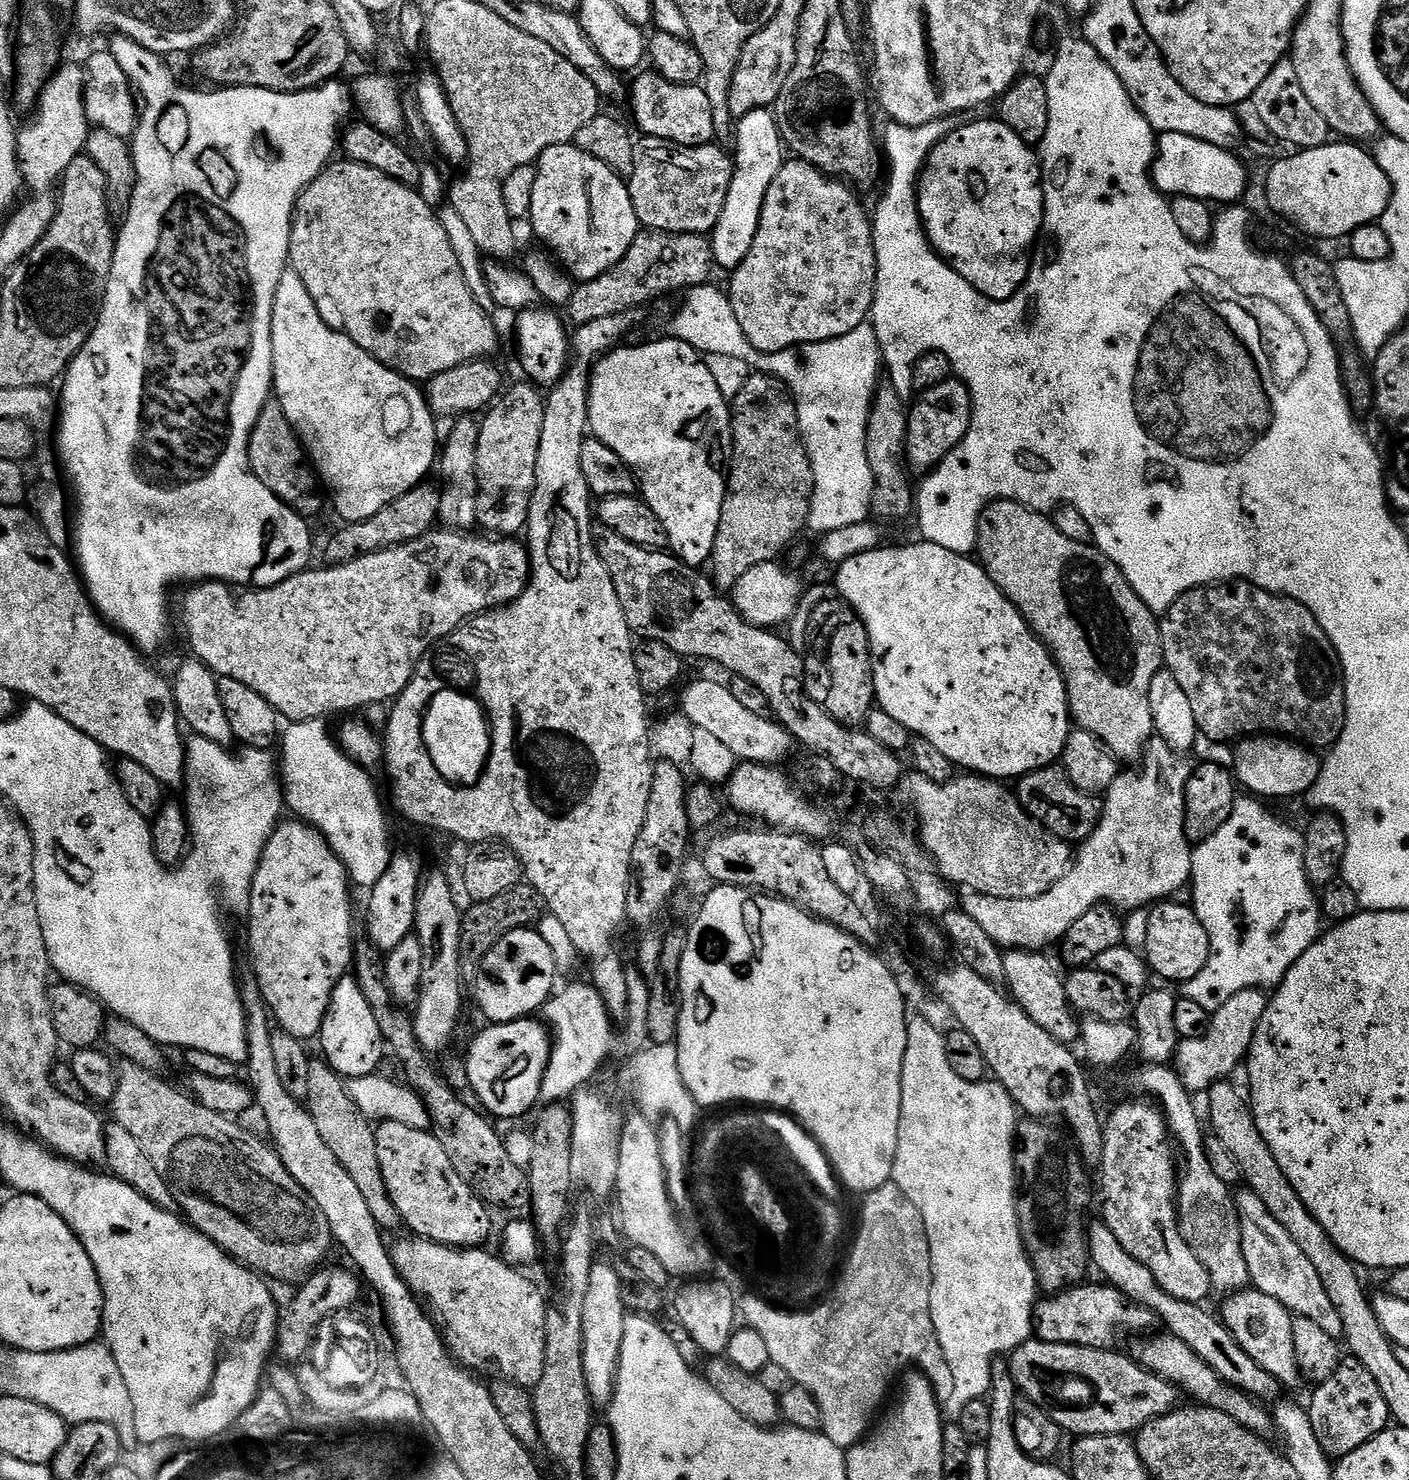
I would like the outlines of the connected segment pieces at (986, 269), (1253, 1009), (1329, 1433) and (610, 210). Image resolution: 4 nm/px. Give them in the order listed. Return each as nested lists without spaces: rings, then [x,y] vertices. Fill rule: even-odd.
[[[977,118],[973,124],[957,127],[956,131],[944,137],[929,153],[924,170],[918,177],[918,203],[920,205],[920,219],[924,231],[928,233],[928,242],[932,249],[943,260],[947,260],[950,267],[958,274],[962,274],[962,278],[966,278],[966,282],[970,286],[974,286],[974,290],[981,292],[987,300],[1009,300],[1012,295],[1028,283],[1030,271],[1028,255],[1031,254],[1036,239],[1042,236],[1044,227],[1044,182],[1040,179],[1040,157],[1037,149],[1033,145],[1022,142],[1022,138],[1018,138],[1018,134],[1014,134],[1014,130],[1010,130],[1010,126],[1006,126],[998,118],[992,118],[992,120]]]
[[[1247,988],[1242,990],[1240,994],[1234,994],[1234,998],[1230,998],[1225,1002],[1217,1012],[1211,1013],[1212,1021],[1206,1030],[1206,1034],[1202,1038],[1190,1038],[1189,1040],[1181,1040],[1176,1045],[1176,1054],[1174,1057],[1174,1071],[1180,1076],[1181,1083],[1184,1084],[1186,1090],[1193,1094],[1207,1093],[1208,1089],[1214,1084],[1218,1084],[1229,1079],[1228,1076],[1236,1067],[1245,1063],[1248,1051],[1252,1049],[1252,1039],[1256,1033],[1258,1022],[1262,1018],[1262,1014],[1266,1010],[1269,997],[1265,995],[1261,989]]]
[[[1355,1358],[1341,1359],[1338,1370],[1334,1370],[1330,1378],[1319,1381],[1315,1387],[1312,1401],[1306,1404],[1308,1417],[1322,1450],[1333,1461],[1358,1450],[1358,1446],[1366,1446],[1370,1438],[1389,1427],[1386,1398],[1382,1398],[1382,1390],[1378,1390],[1378,1382],[1374,1382],[1370,1370],[1366,1370],[1366,1366]]]
[[[575,143],[550,146],[540,155],[535,165],[536,181],[530,213],[535,239],[541,240],[545,245],[540,244],[577,281],[593,280],[606,274],[606,270],[610,270],[619,262],[626,254],[626,250],[630,250],[634,238],[642,231],[638,214],[634,214],[634,202],[628,193],[625,177],[610,170],[606,162],[598,162],[598,158],[590,158],[590,154],[577,148]]]

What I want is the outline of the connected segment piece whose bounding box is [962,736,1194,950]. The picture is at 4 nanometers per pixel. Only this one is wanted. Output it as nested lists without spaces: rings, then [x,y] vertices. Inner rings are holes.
[[[1153,736],[1148,740],[1144,750],[1142,759],[1133,772],[1128,770],[1121,771],[1119,776],[1114,778],[1114,782],[1108,787],[1107,792],[1102,796],[1102,807],[1100,809],[1100,821],[1094,830],[1094,834],[1090,834],[1090,838],[1079,845],[1078,851],[1075,853],[1071,868],[1067,874],[1058,882],[1054,882],[1054,886],[1050,886],[1050,890],[1046,890],[1046,894],[1038,894],[1038,898],[1030,898],[1029,900],[1003,900],[1002,898],[994,898],[987,896],[981,892],[965,891],[964,903],[962,903],[963,912],[968,914],[970,918],[974,918],[978,925],[989,934],[990,938],[1004,950],[1044,950],[1047,944],[1063,941],[1065,934],[1070,930],[1070,926],[1074,926],[1074,922],[1078,922],[1078,918],[1082,918],[1082,914],[1086,914],[1086,910],[1096,908],[1099,904],[1107,904],[1117,910],[1125,910],[1124,908],[1144,908],[1155,905],[1157,902],[1170,898],[1174,892],[1180,887],[1187,885],[1192,879],[1192,854],[1193,845],[1188,839],[1185,832],[1185,794],[1186,782],[1192,773],[1193,765],[1189,763],[1188,758],[1183,754],[1176,752],[1164,739]]]

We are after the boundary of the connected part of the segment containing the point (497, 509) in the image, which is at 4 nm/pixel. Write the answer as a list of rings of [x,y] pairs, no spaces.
[[[531,382],[523,383],[514,385],[509,392],[507,389],[483,413],[479,421],[478,486],[480,489],[476,524],[484,527],[485,529],[481,529],[485,533],[496,538],[512,538],[525,531],[532,491],[536,489],[538,442],[542,438],[545,397],[537,385]]]

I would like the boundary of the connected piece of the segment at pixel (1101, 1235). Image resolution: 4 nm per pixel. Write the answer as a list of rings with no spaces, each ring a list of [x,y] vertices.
[[[1094,1220],[1089,1223],[1088,1255],[1091,1265],[1095,1269],[1098,1268],[1099,1272],[1105,1276],[1101,1277],[1111,1287],[1119,1289],[1129,1301],[1150,1309],[1161,1325],[1164,1324],[1167,1327],[1165,1328],[1167,1333],[1186,1343],[1186,1346],[1190,1346],[1215,1373],[1219,1374],[1221,1380],[1264,1402],[1272,1399],[1275,1401],[1281,1395],[1281,1393],[1279,1394],[1281,1381],[1278,1377],[1262,1370],[1262,1366],[1258,1366],[1238,1346],[1237,1340],[1233,1338],[1219,1317],[1214,1318],[1203,1305],[1182,1302],[1162,1290],[1157,1279],[1154,1278],[1154,1274],[1151,1274],[1150,1268],[1142,1265],[1142,1262],[1138,1262],[1133,1255],[1130,1255],[1115,1237],[1114,1232],[1102,1220]]]

